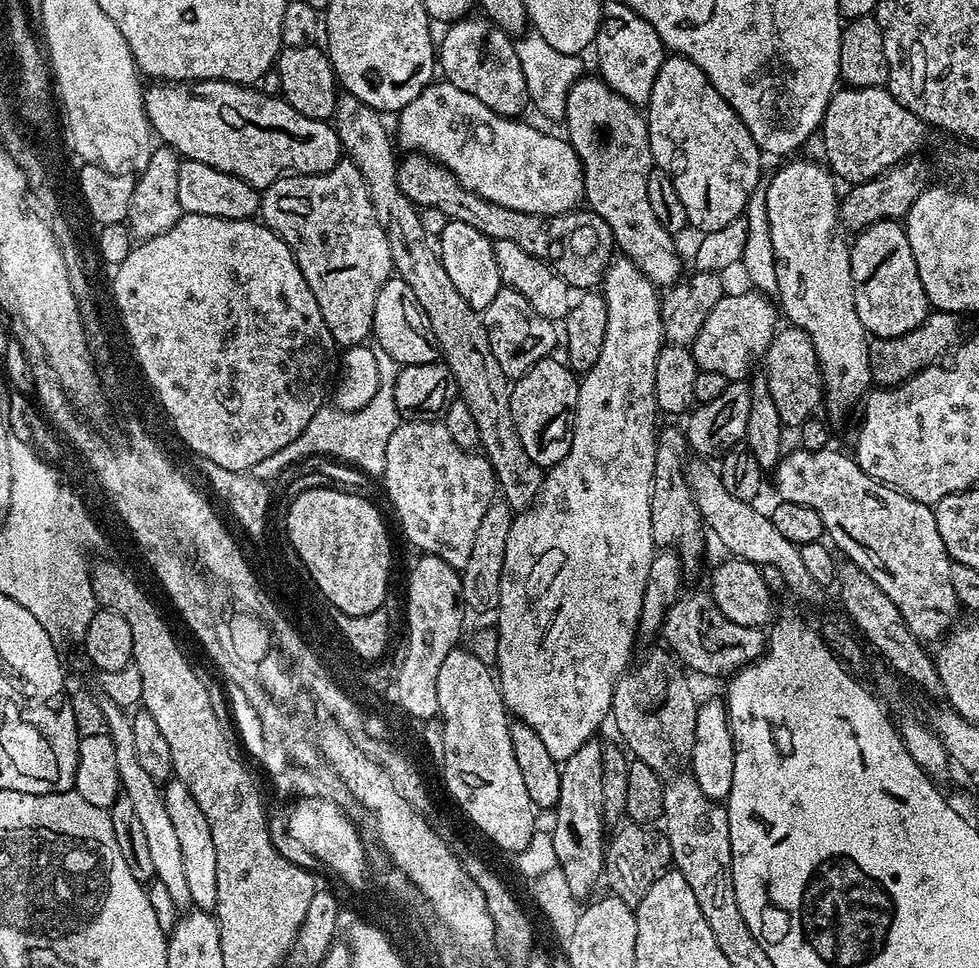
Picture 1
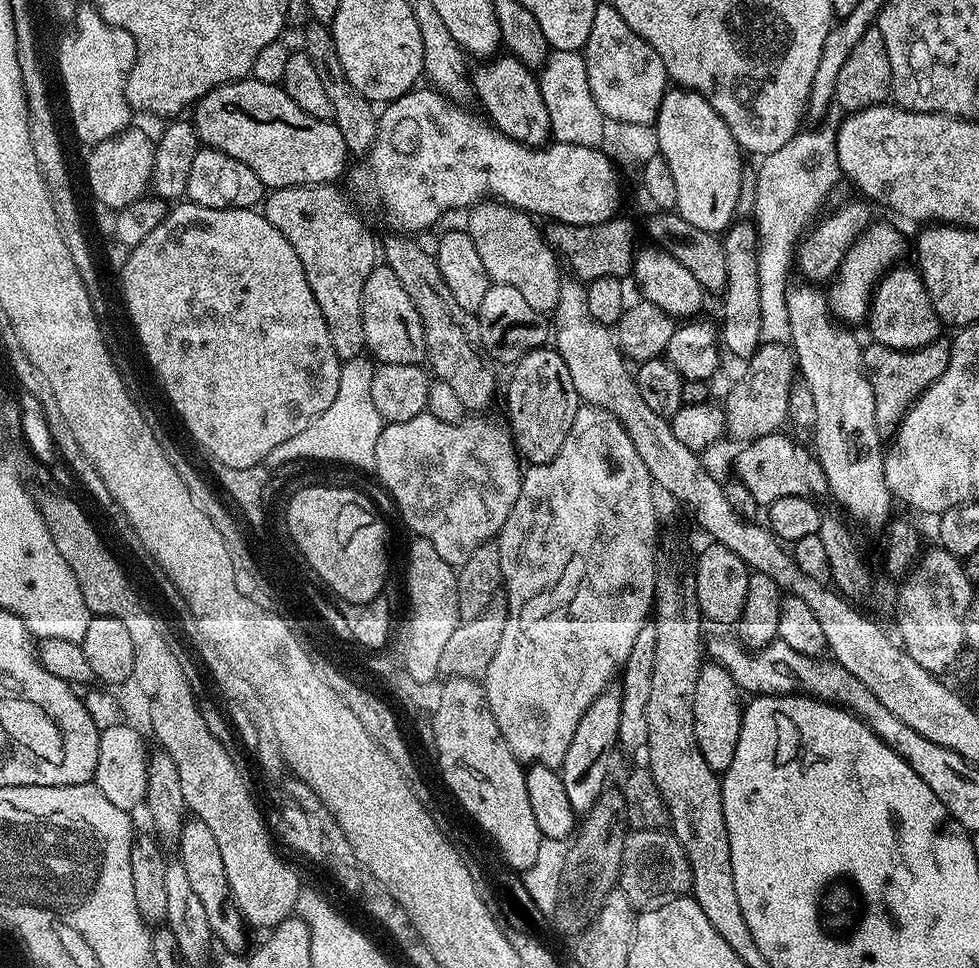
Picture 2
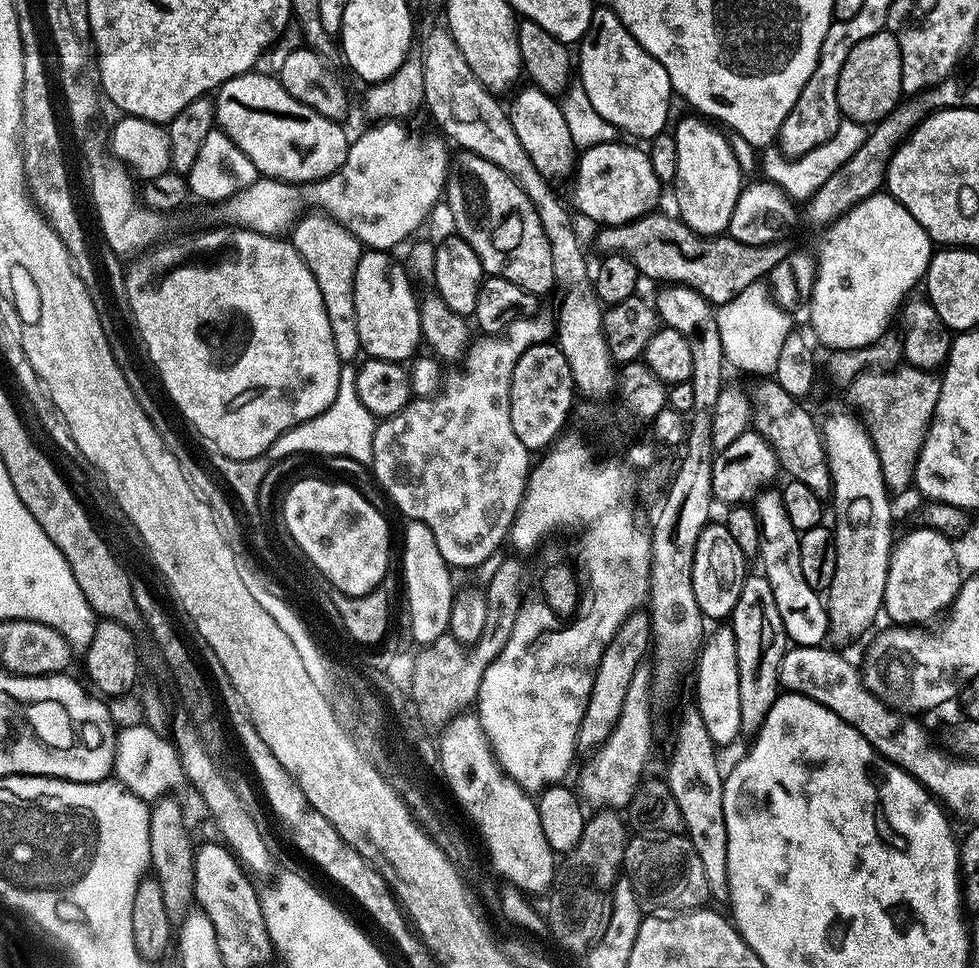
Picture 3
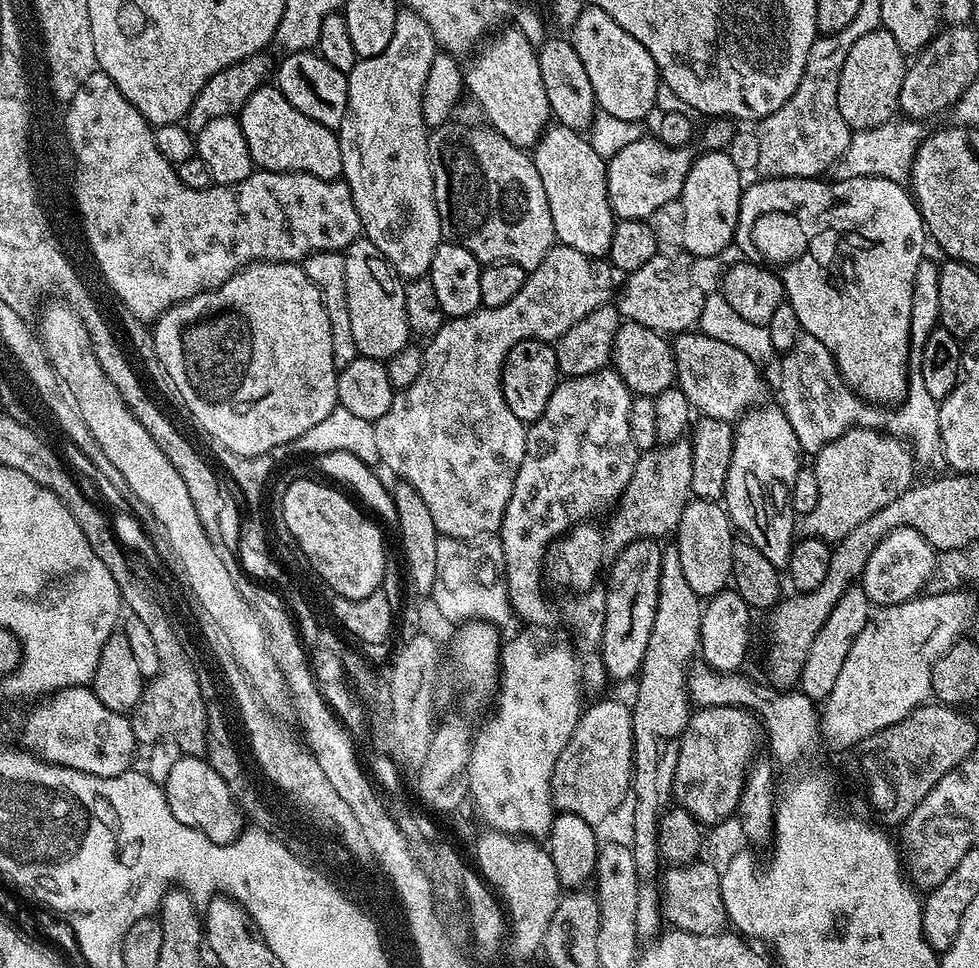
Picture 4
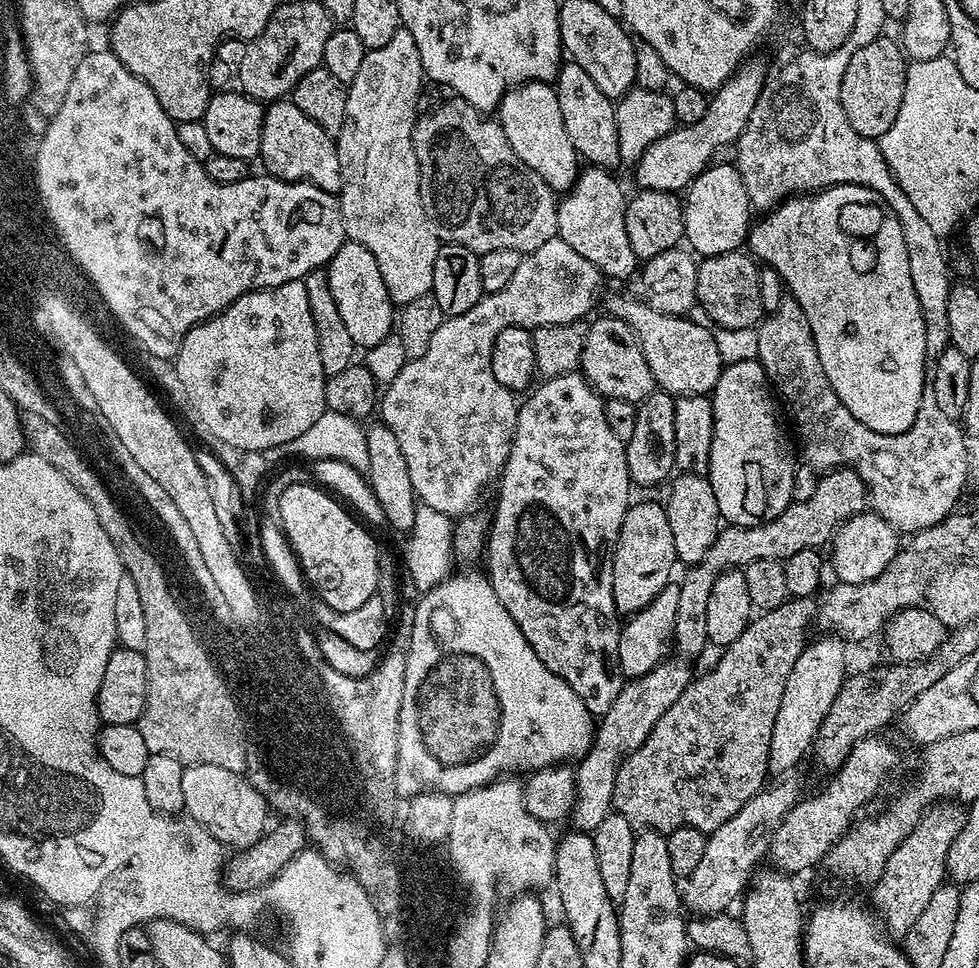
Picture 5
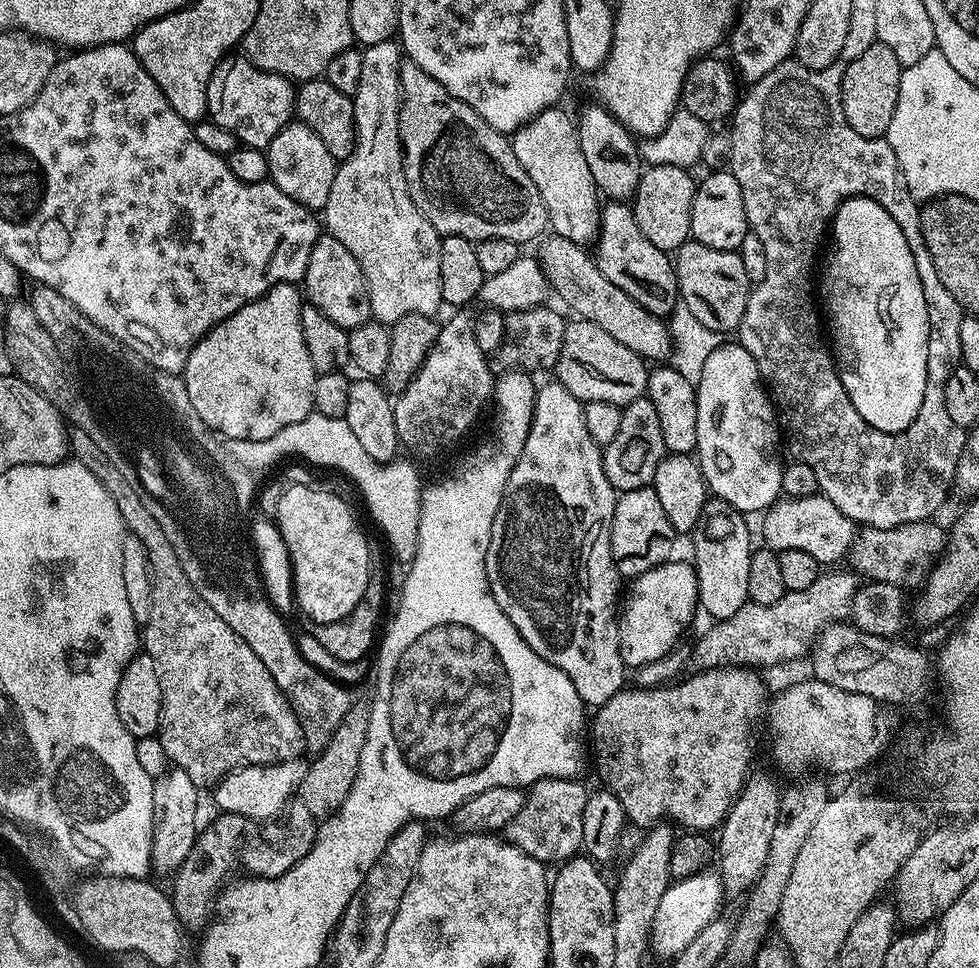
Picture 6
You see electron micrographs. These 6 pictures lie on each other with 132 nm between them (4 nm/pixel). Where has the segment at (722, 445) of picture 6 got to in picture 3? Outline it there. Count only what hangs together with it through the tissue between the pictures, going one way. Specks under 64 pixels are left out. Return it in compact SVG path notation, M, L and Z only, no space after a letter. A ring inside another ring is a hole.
M764 490L755 497L754 511L760 527L759 563L764 563L762 574L774 590L774 602L778 602L778 614L786 626L789 641L796 646L820 646L828 635L828 610L826 600L821 593L812 589L810 582L802 575L802 558L800 557L800 533L790 526L786 518L786 506L782 506L779 491Z

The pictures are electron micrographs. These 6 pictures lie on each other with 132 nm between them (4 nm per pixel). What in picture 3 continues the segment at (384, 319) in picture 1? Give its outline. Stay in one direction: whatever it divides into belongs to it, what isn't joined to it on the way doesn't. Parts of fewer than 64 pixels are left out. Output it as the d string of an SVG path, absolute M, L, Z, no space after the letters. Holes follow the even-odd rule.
M388 250L361 251L358 270L354 270L354 314L358 318L358 338L361 349L374 360L395 360L408 362L417 355L421 347L420 335L420 305L415 296L414 285L409 277L408 269L392 257Z

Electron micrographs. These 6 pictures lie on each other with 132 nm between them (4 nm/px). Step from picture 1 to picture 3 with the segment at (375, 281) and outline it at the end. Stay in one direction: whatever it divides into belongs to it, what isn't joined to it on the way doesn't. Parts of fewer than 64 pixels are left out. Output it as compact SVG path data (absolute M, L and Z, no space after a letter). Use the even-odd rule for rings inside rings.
M305 214L296 221L290 232L290 243L298 250L302 262L310 266L314 282L318 282L322 303L326 305L326 318L330 318L330 334L334 334L334 350L338 350L338 358L341 362L352 362L362 352L358 318L354 314L354 270L358 270L362 245L359 238L336 220L323 214L312 215Z

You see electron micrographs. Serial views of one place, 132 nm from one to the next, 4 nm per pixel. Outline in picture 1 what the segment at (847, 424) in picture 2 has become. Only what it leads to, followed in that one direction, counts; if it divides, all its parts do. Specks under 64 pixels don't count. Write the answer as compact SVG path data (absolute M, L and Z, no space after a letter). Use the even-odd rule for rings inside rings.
M811 158L789 159L766 184L766 218L776 259L779 307L789 325L800 328L814 346L820 364L822 400L832 416L844 416L873 387L868 331L854 310L854 286L847 243L836 240L838 192L833 173Z

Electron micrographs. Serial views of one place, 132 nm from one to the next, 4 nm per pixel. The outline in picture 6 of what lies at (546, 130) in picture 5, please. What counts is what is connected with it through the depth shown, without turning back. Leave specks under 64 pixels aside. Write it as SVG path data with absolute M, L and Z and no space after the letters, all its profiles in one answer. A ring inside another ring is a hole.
M563 107L548 108L517 132L511 133L514 158L522 162L522 170L530 174L530 182L538 186L542 202L546 206L548 228L562 238L570 238L575 244L591 245L600 234L602 197L586 166L582 146L576 137L576 120L563 112Z

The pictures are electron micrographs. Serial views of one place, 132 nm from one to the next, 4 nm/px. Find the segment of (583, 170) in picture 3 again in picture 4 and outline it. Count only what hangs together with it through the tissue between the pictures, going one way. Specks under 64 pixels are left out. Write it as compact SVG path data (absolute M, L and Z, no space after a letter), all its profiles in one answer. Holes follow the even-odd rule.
M645 138L630 142L613 156L607 157L608 197L613 216L622 220L648 220L659 208L679 201L680 191L684 189L686 174L694 159L691 147L668 148L655 138Z

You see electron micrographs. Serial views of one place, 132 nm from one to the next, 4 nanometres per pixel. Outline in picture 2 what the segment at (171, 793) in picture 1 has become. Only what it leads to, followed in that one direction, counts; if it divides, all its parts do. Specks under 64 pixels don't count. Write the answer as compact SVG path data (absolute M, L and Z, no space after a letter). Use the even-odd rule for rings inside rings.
M195 818L185 819L178 847L180 847L178 862L182 866L182 870L186 870L194 894L198 894L198 899L206 909L206 922L210 922L210 930L215 943L221 944L228 952L240 952L244 947L247 949L250 932L244 923L242 914L232 901L232 896L228 893L226 866L222 866L222 853L218 851L218 842L215 840L214 834L207 828L206 822Z

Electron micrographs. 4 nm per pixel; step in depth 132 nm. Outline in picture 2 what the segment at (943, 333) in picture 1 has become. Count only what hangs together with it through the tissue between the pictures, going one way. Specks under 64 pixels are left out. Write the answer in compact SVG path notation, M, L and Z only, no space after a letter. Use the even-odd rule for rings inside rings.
M947 339L935 340L933 344L922 346L918 350L903 352L890 346L882 346L875 342L864 348L864 366L868 381L874 390L874 414L876 424L881 433L895 433L900 420L908 412L908 408L923 394L927 388L950 366L952 345Z

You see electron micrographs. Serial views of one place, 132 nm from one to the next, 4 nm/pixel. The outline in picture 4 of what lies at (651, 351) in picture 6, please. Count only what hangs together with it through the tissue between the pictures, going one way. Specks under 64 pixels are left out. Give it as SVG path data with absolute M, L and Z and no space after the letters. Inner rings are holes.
M696 330L679 333L671 345L676 359L676 384L682 394L686 394L693 411L703 417L733 423L749 408L757 407L765 401L766 386L760 376L761 369L742 350Z

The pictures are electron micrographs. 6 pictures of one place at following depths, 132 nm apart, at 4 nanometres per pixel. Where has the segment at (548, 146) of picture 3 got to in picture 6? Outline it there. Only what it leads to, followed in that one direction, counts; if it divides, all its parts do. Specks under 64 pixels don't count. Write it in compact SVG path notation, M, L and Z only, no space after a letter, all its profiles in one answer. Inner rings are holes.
M608 202L600 214L600 234L594 244L594 259L598 270L618 286L626 290L638 306L650 310L650 314L668 318L678 301L676 270L669 253L658 250L646 239L646 234L638 230L631 207L624 202Z

